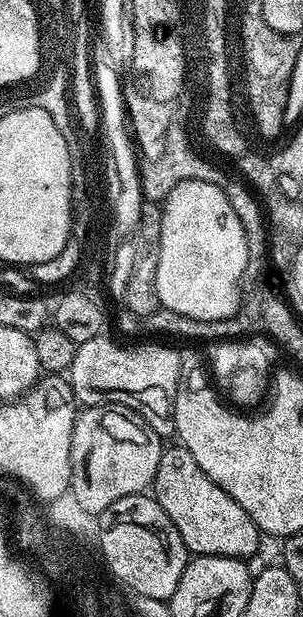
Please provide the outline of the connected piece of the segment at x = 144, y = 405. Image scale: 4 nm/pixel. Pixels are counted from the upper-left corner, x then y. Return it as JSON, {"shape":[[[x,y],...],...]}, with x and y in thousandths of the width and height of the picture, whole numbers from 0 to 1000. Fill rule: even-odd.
{"shape":[[[330,538],[320,546],[251,559],[251,574],[228,598],[228,618],[244,650],[264,660],[409,658],[462,671],[492,694],[505,694],[505,700],[528,707],[564,707],[578,700],[578,643],[594,598],[597,580],[591,587],[591,574],[564,561],[403,561],[399,556],[350,548],[350,540]]]}

